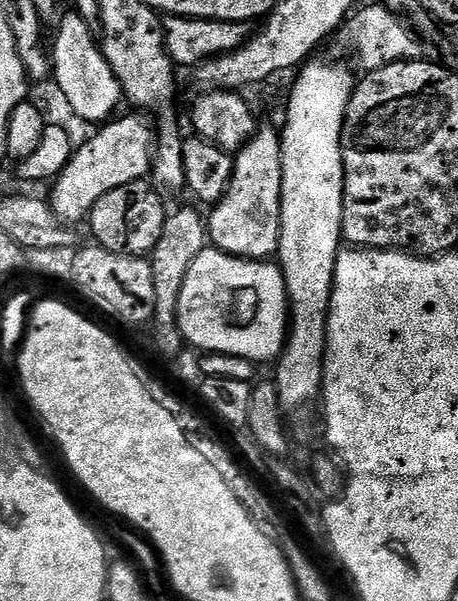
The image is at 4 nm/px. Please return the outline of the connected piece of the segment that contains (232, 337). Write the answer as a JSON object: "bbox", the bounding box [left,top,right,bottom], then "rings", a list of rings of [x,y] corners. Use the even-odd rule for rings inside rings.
{"bbox":[177,247,289,363],"rings":[[[208,247],[193,259],[189,275],[181,287],[181,299],[177,307],[179,329],[188,346],[196,345],[207,353],[228,353],[244,357],[256,363],[274,362],[283,351],[289,332],[289,304],[287,302],[287,283],[283,270],[270,260],[246,261],[244,257],[234,257],[222,253],[220,249]]]}

